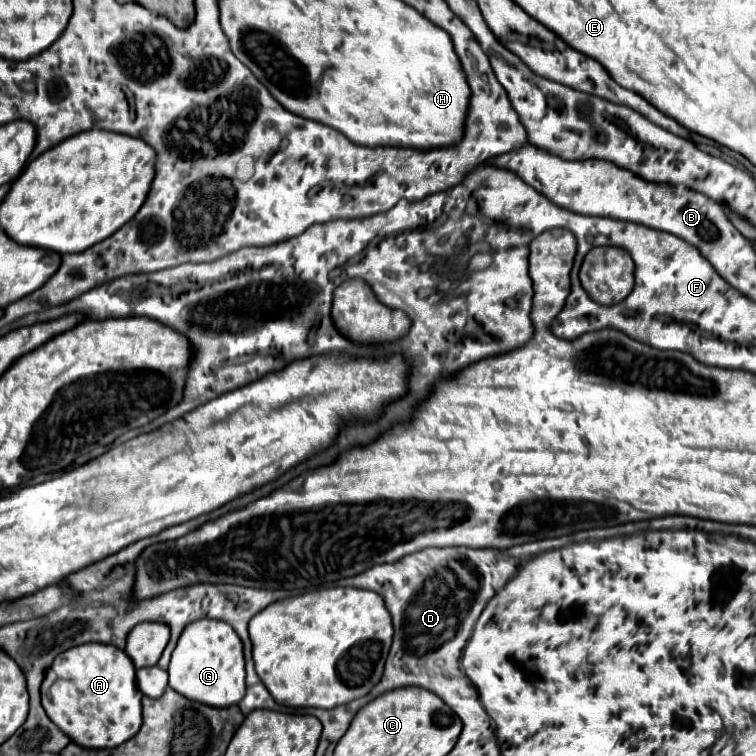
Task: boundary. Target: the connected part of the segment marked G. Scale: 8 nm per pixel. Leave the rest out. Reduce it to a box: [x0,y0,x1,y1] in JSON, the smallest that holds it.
[169,619,245,707]

